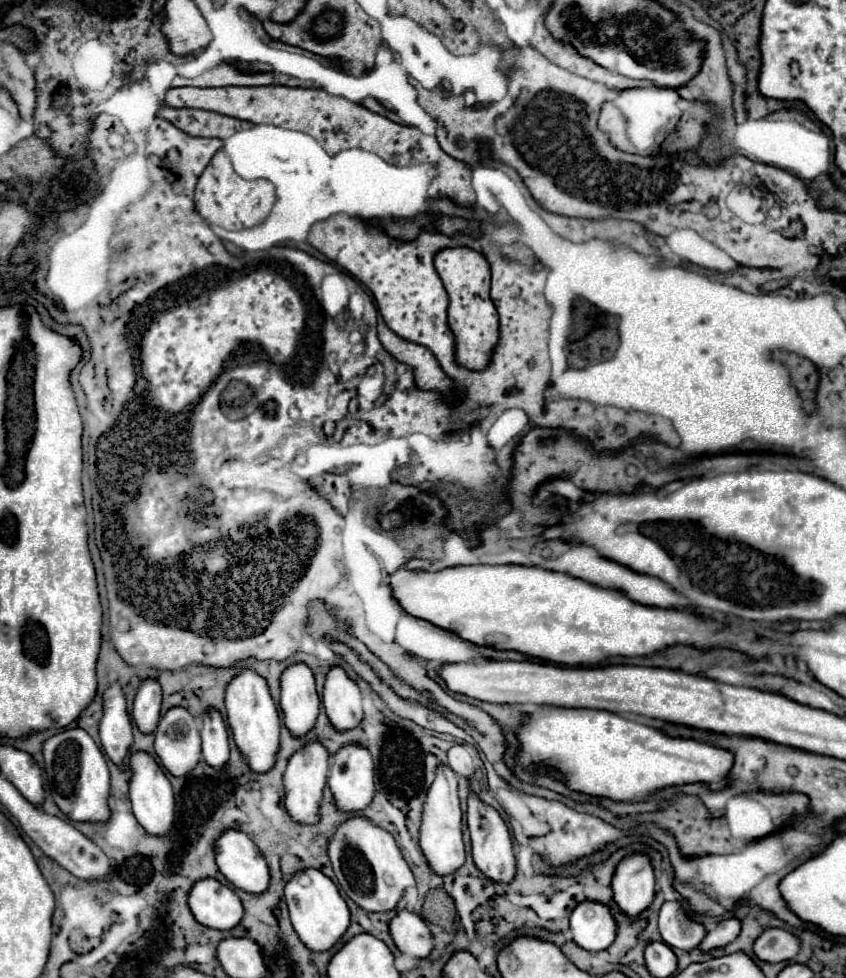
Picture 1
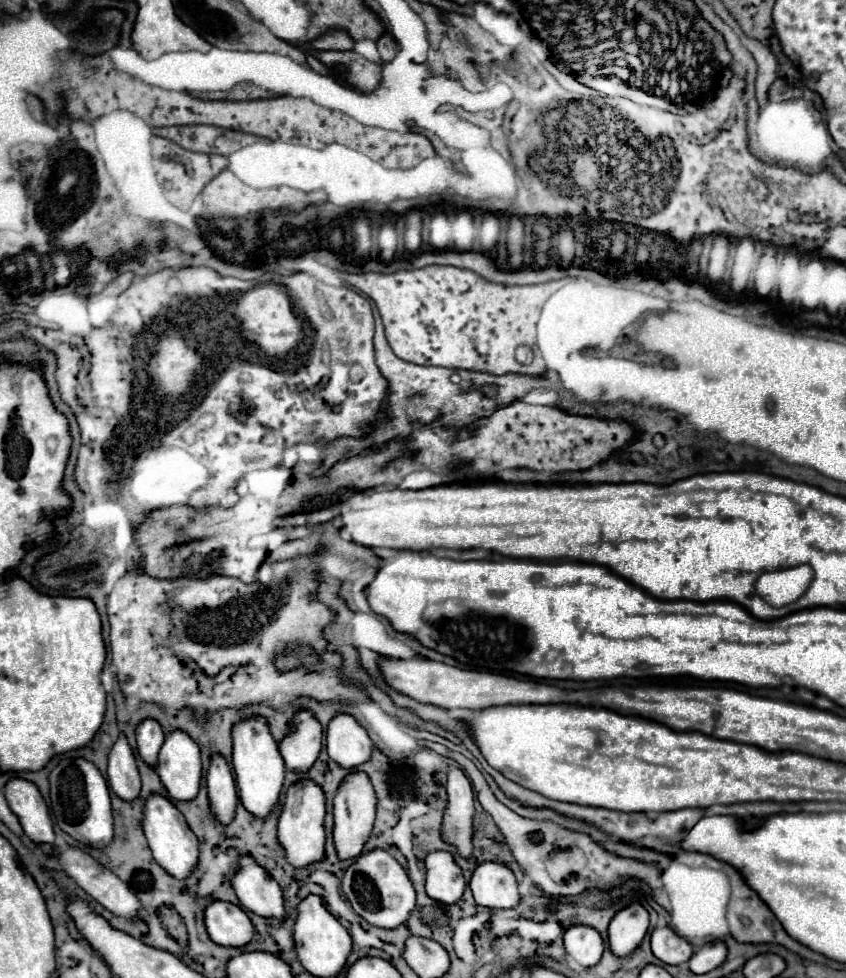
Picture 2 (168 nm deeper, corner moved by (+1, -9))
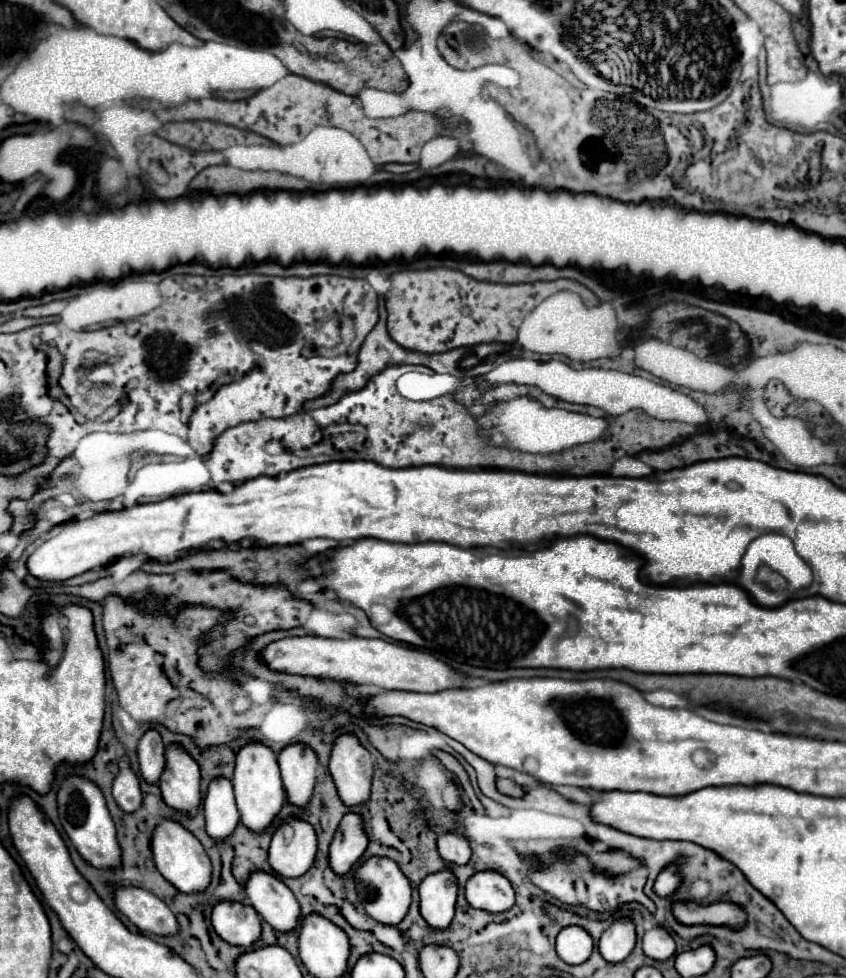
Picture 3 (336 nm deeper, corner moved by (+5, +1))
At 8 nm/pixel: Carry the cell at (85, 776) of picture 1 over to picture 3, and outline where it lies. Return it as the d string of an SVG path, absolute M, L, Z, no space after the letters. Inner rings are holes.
M71 776L63 782L63 786L57 794L57 802L59 802L61 824L63 824L69 840L77 848L77 852L97 870L119 866L121 864L121 846L117 844L115 824L105 806L105 798L103 798L101 790L85 778Z

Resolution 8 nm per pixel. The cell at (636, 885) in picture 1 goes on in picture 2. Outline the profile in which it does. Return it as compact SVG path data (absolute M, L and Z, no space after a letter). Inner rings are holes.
M633 902L619 910L609 924L609 946L615 956L629 956L649 930L649 912L643 904Z

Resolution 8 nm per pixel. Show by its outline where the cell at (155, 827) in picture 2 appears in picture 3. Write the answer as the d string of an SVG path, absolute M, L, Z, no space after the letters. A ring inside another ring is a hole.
M161 820L159 826L155 828L155 834L153 834L153 840L151 840L151 850L153 850L157 870L179 892L183 892L183 894L199 894L211 884L213 868L211 868L209 856L205 854L201 842L189 830L185 830L179 822Z

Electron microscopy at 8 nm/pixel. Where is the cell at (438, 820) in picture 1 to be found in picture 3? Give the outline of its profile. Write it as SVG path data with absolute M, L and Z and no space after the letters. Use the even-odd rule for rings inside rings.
M449 870L429 874L419 886L419 910L423 920L435 928L445 930L455 916L457 878Z

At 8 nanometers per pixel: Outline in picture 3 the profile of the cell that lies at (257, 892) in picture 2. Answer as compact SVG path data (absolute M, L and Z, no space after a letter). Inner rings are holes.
M251 872L245 894L257 914L277 932L291 932L301 918L301 908L293 892L277 878L265 872Z

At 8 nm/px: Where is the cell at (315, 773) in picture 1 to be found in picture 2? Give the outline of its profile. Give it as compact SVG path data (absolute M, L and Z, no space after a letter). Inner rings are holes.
M299 780L287 788L283 812L279 816L279 842L285 848L287 860L293 866L307 866L323 858L325 846L325 796L319 784L311 784L311 780Z

